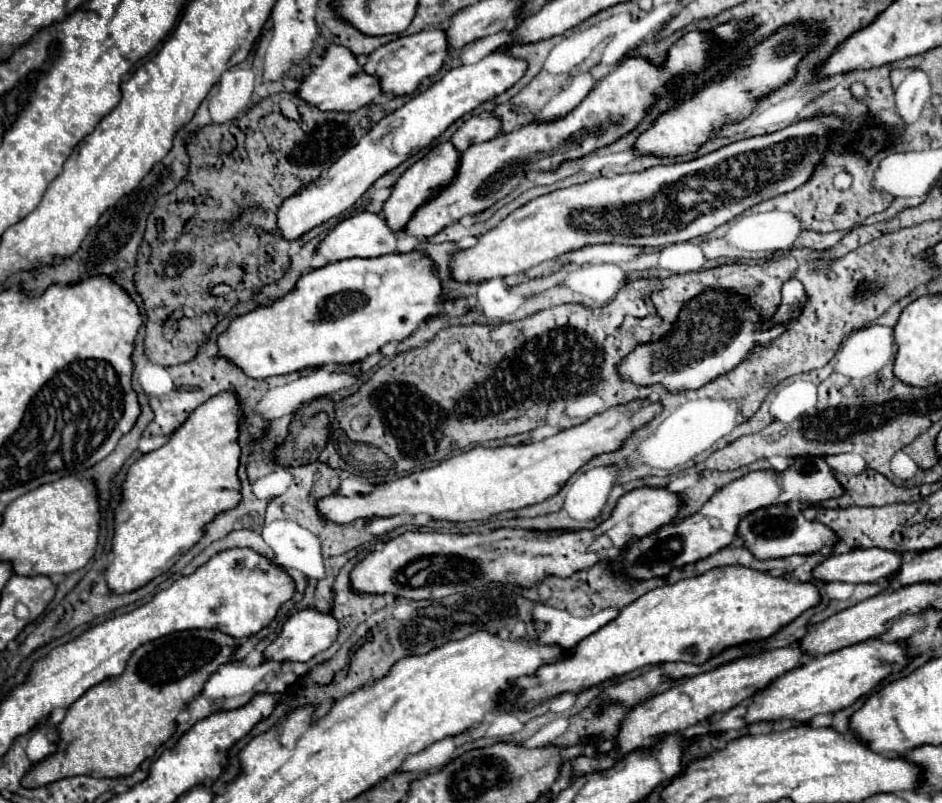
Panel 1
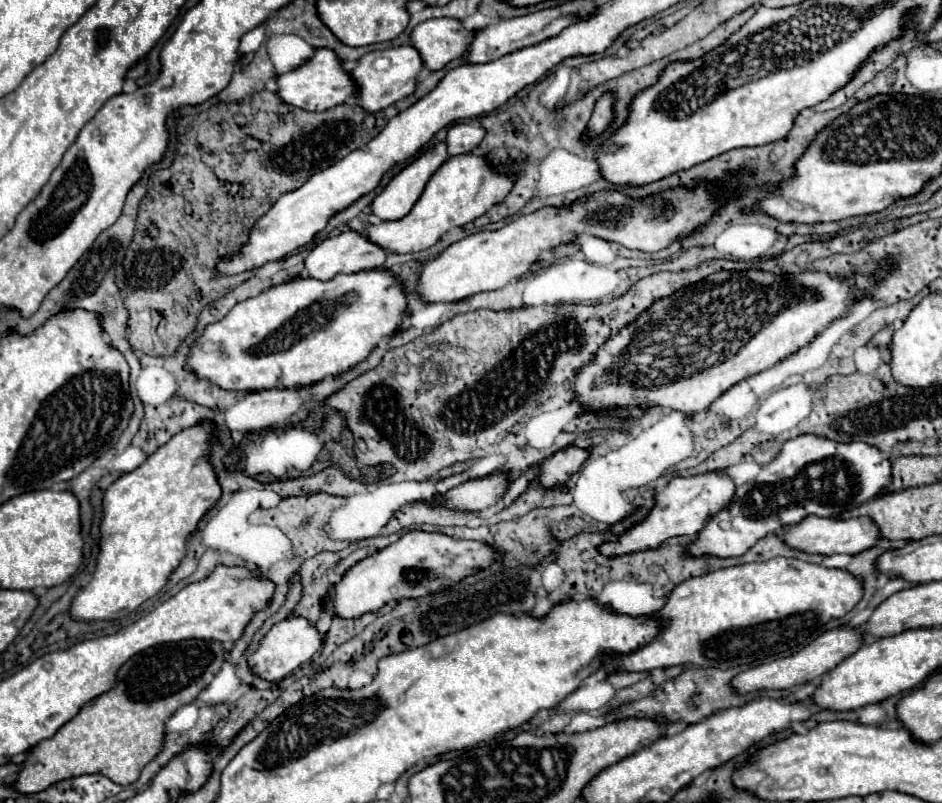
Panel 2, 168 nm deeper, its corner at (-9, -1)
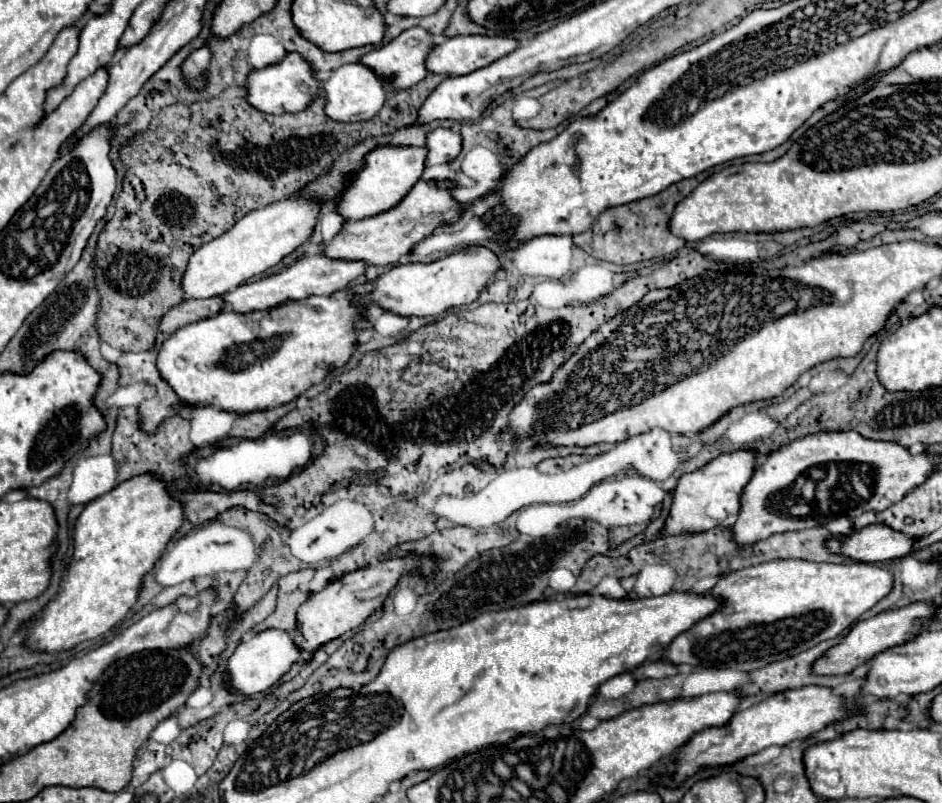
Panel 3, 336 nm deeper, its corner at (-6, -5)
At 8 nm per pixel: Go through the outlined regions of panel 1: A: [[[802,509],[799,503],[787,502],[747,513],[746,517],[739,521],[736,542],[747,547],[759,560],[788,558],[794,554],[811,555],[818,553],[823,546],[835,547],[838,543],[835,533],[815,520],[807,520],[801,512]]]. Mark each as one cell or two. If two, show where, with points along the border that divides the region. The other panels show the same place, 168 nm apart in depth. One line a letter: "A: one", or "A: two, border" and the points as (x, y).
A: one

